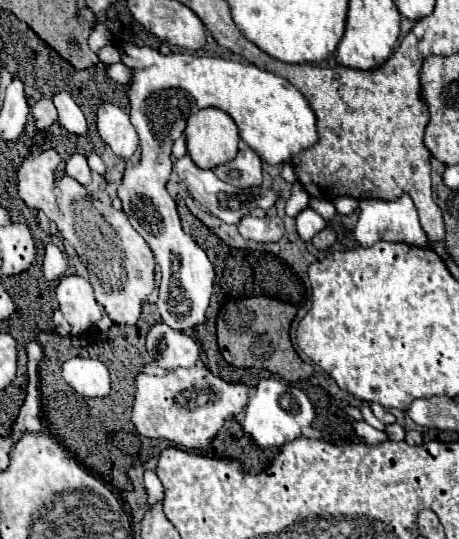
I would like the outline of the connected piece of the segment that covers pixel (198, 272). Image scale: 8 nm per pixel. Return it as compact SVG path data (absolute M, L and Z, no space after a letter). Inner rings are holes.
M134 43L124 49L118 47L118 53L122 63L132 71L132 81L128 83L130 121L142 147L140 165L124 171L118 197L132 227L150 245L156 265L162 269L160 299L156 303L160 315L170 327L186 333L204 321L214 283L214 267L208 255L182 229L176 203L166 191L166 181L172 171L170 147L184 133L186 119L204 107L218 107L234 119L240 129L240 139L246 145L258 151L266 163L278 165L318 141L316 117L292 83L250 63L182 51L162 55L152 47L138 47Z

